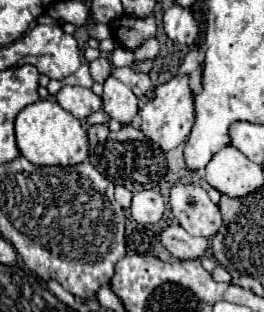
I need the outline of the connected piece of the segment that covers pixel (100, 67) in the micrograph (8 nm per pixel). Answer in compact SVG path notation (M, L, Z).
M101 55L99 59L91 61L91 77L95 83L105 83L105 79L111 75L111 63L105 55Z

